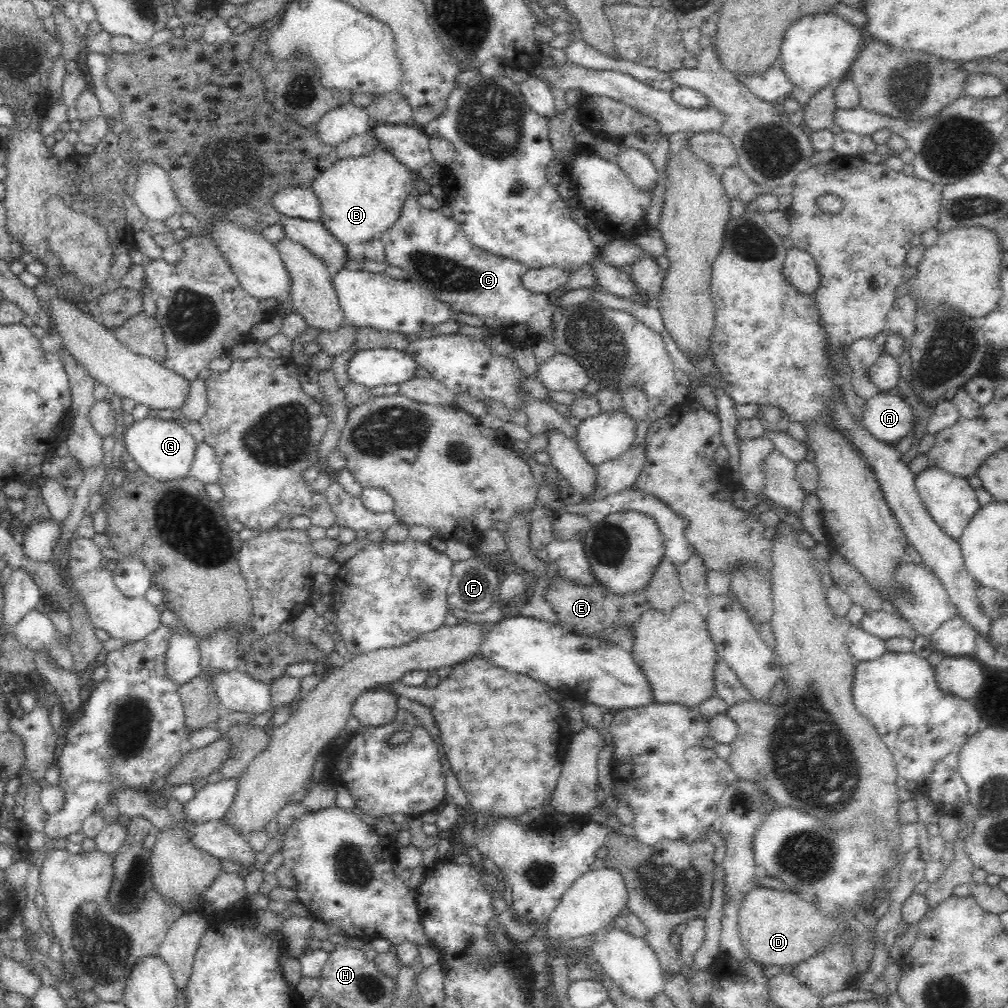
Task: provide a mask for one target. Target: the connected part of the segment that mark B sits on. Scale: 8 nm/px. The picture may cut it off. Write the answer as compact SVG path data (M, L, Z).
M381 145L369 155L338 159L310 184L320 201L319 221L345 247L366 244L382 236L400 216L408 194L414 190L410 169Z

